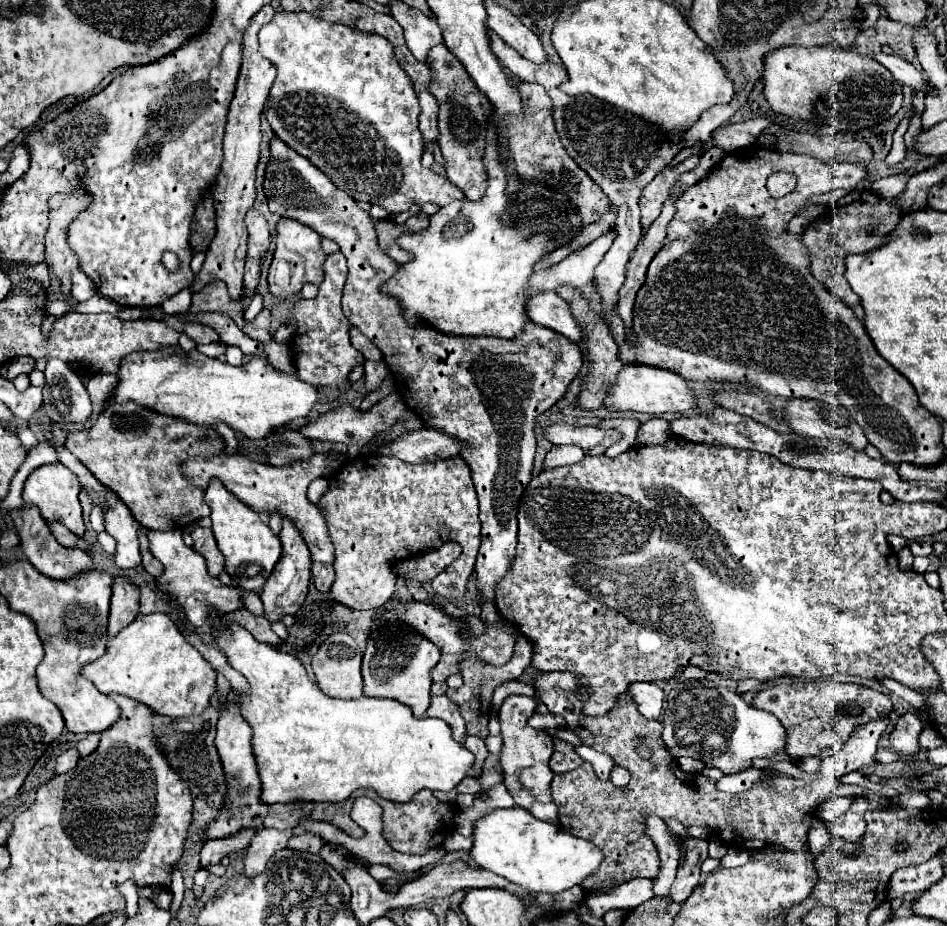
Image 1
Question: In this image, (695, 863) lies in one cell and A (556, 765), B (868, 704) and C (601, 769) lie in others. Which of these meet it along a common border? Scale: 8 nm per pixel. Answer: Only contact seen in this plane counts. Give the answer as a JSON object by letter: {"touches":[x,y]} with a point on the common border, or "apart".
{"A":"apart","B":"apart","C":"apart"}

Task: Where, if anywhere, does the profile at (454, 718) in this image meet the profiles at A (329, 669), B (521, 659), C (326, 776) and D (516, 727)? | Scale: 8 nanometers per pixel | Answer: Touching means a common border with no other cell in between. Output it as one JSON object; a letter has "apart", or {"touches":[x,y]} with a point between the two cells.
{"A":"apart","B":{"touches":[459,710]},"C":{"touches":[448,725]},"D":"apart"}

